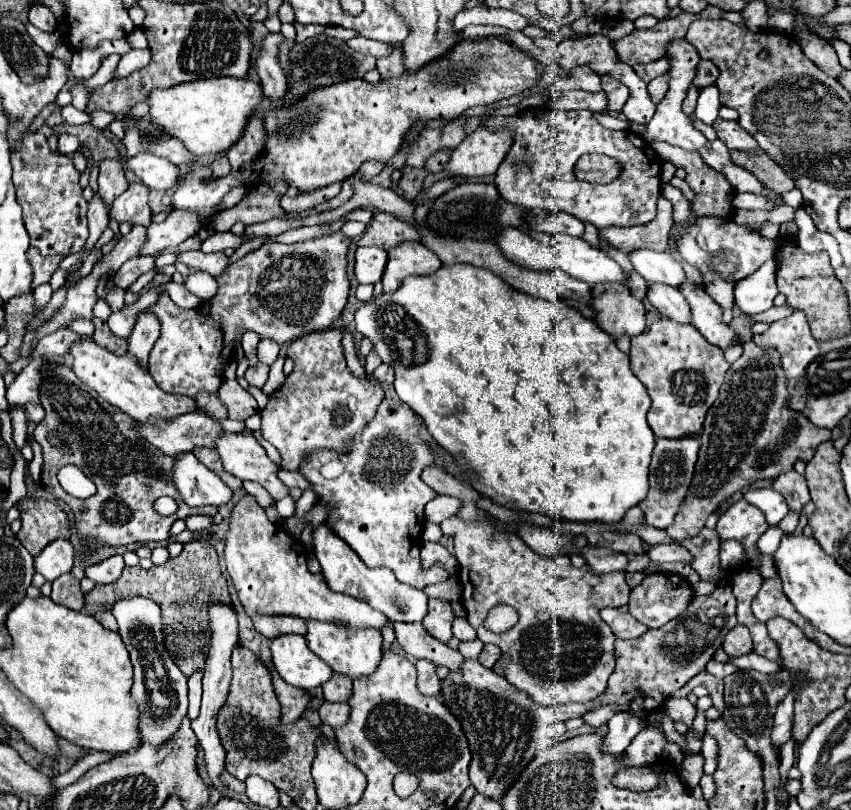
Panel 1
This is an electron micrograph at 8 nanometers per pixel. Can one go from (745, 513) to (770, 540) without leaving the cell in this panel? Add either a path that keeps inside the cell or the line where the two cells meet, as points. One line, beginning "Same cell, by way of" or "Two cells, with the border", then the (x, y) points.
Two cells, with the border (761, 555), (756, 548), (756, 544), (771, 525)

